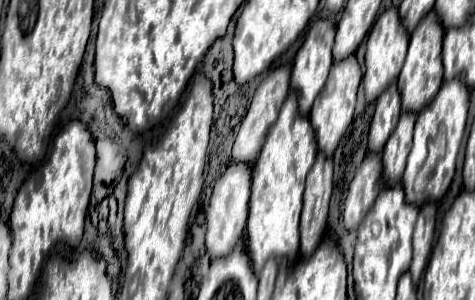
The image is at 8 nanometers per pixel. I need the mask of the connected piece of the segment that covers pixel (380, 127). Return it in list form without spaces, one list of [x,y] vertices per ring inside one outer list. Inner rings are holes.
[[[391,83],[391,87],[375,103],[375,117],[369,129],[369,151],[371,153],[383,151],[391,131],[397,127],[399,115],[401,115],[401,95],[397,89],[397,83]]]

